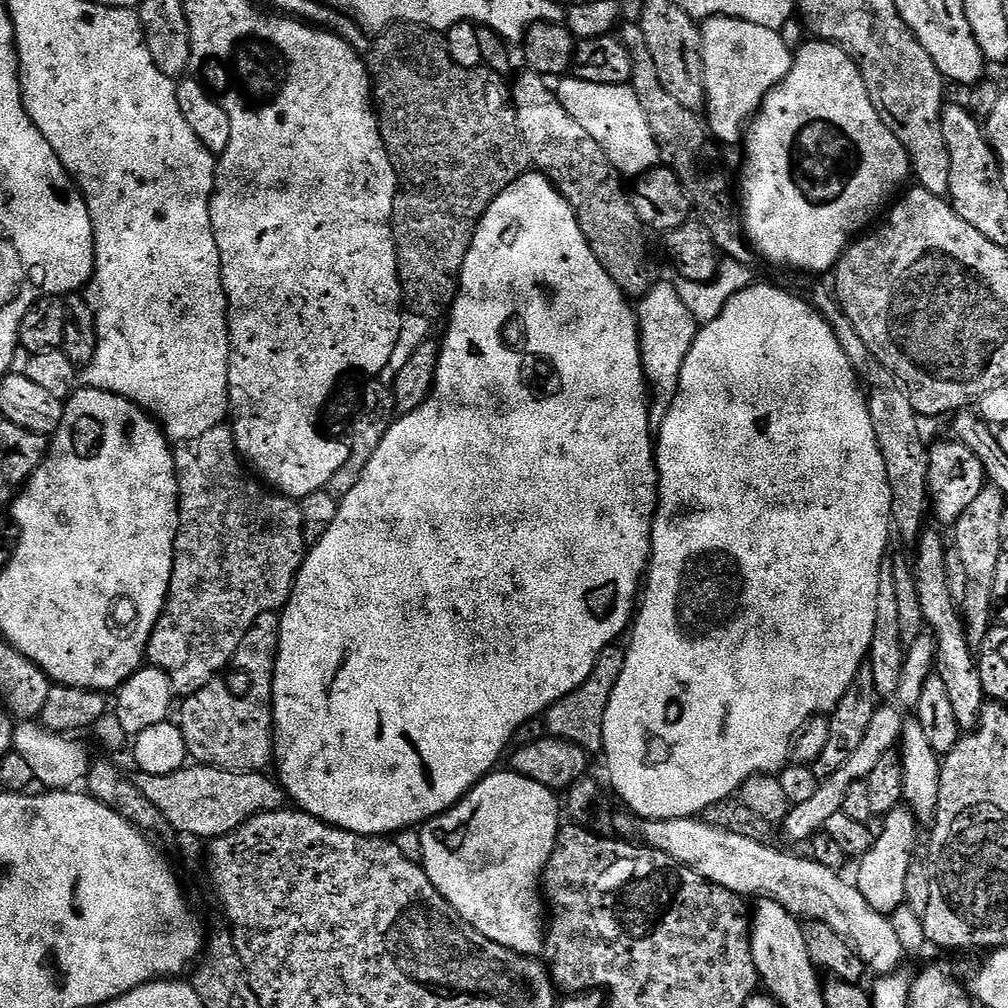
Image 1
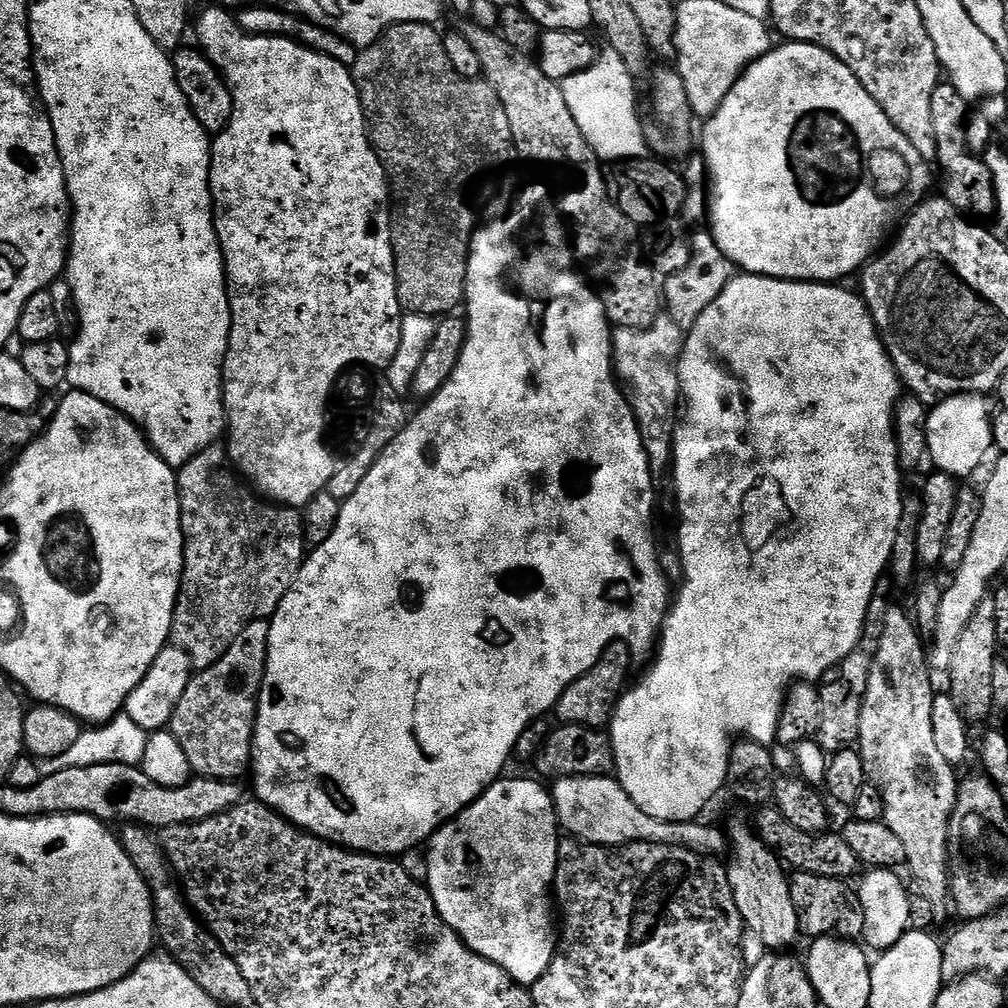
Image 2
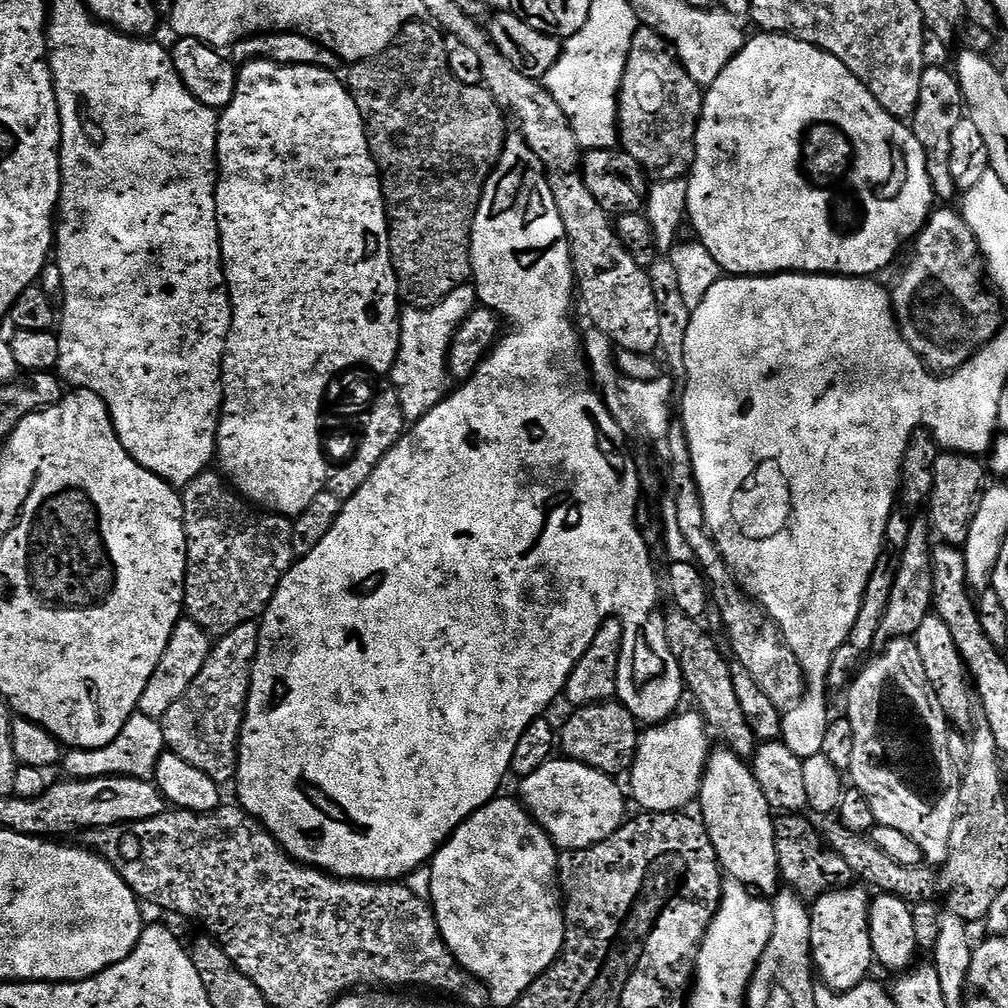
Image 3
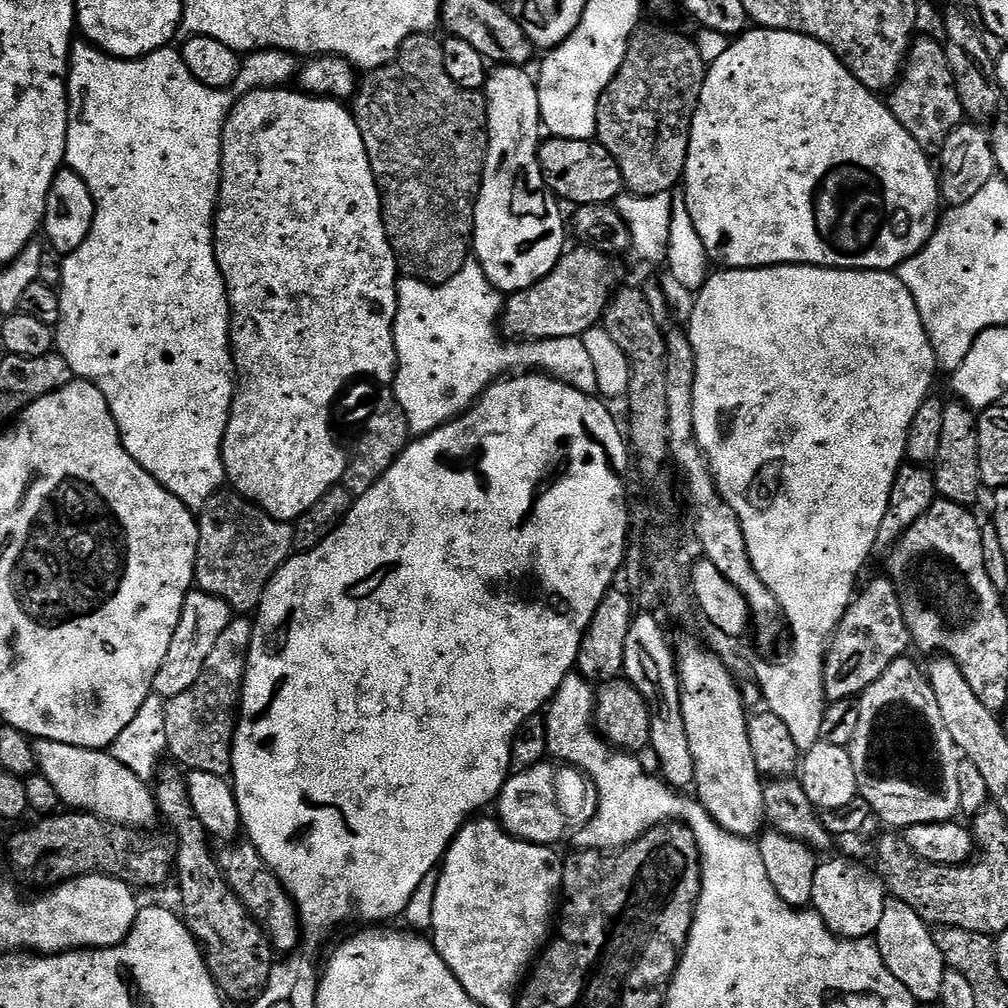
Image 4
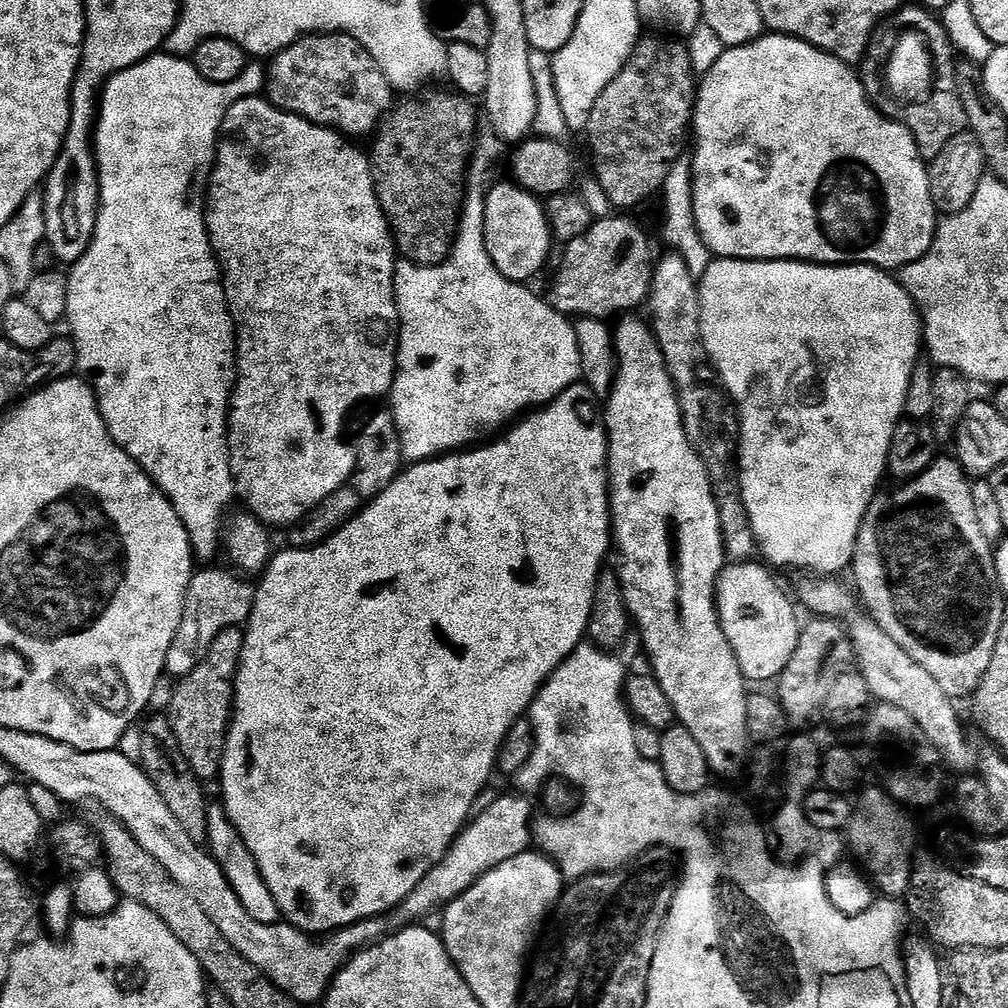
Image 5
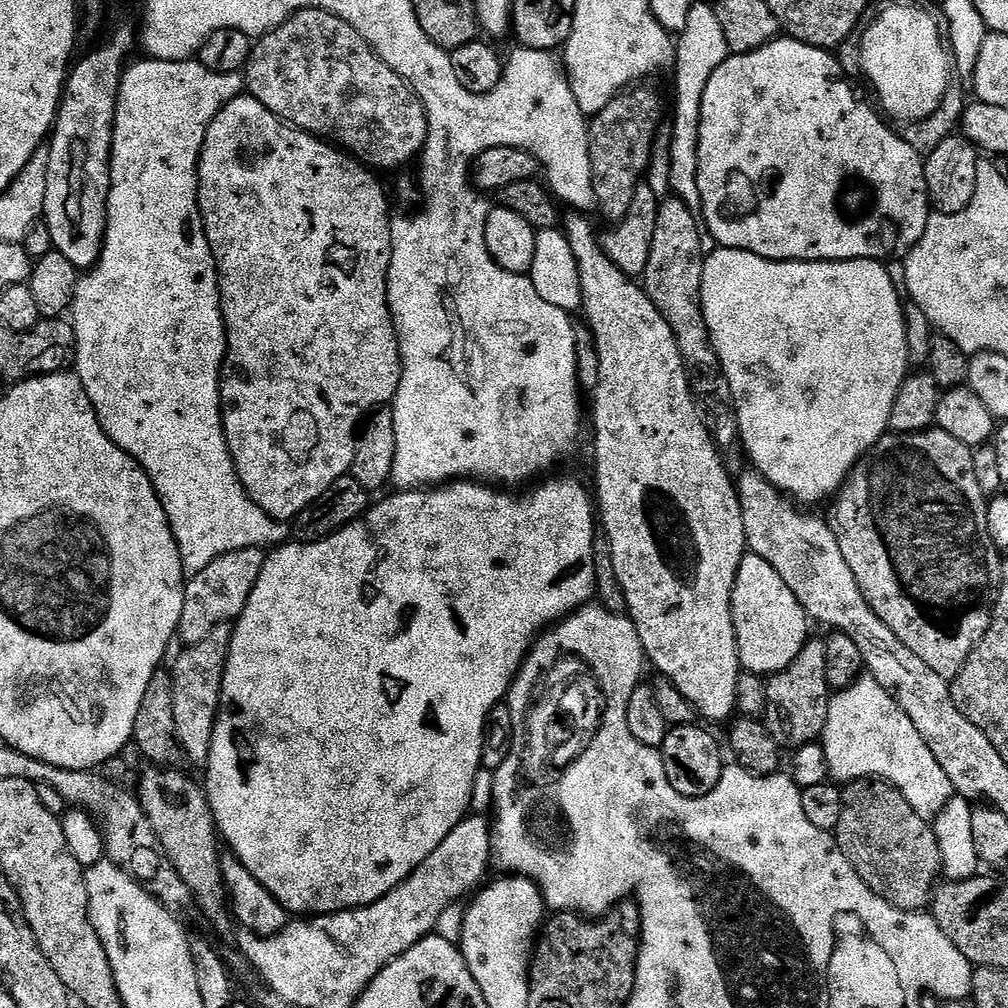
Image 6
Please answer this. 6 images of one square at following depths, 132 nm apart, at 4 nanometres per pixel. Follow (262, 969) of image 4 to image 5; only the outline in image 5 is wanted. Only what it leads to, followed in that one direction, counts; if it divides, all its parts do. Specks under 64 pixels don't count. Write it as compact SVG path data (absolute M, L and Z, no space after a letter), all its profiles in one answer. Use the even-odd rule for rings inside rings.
M152 714L143 721L142 758L138 761L145 774L154 782L154 790L162 794L166 807L178 818L182 830L194 838L194 842L203 845L208 839L206 834L206 818L208 817L209 797L204 797L205 785L190 770L190 762L186 762L186 754L178 746L178 738L174 738L174 726L171 719L164 714Z

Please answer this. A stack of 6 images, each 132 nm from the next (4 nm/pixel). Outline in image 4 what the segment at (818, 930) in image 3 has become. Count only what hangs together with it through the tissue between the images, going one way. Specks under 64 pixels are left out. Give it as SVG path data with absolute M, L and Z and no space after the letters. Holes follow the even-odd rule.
M850 858L819 863L814 874L811 907L819 913L831 932L841 939L867 939L880 926L888 899L884 879L872 869Z

